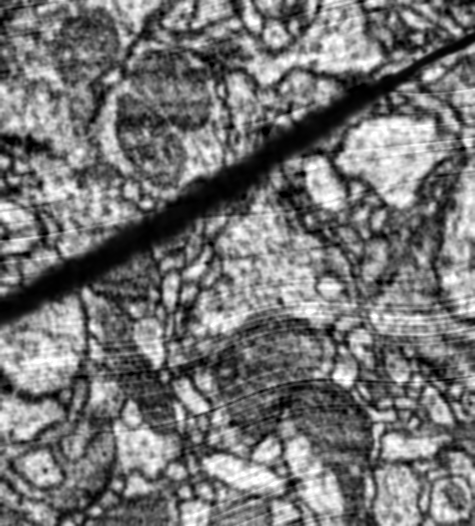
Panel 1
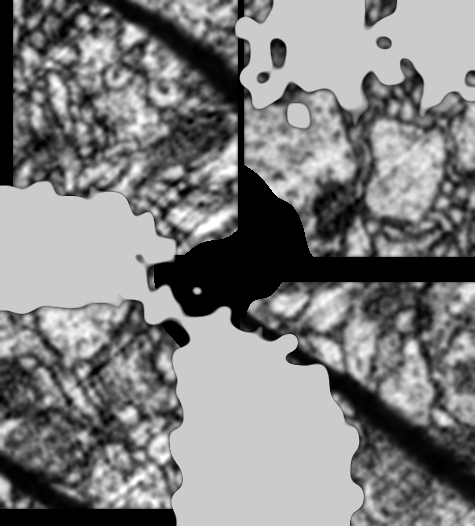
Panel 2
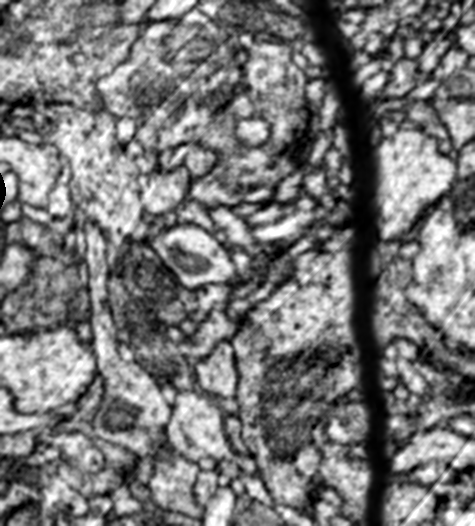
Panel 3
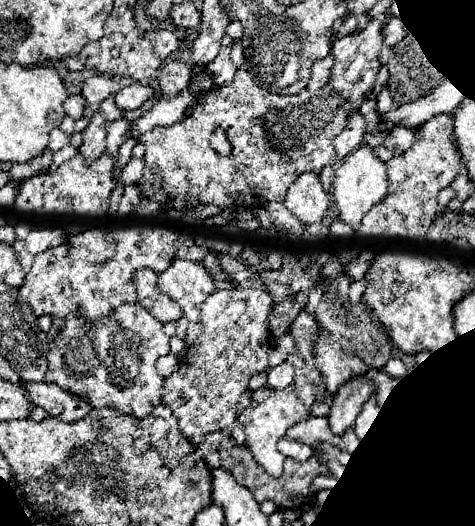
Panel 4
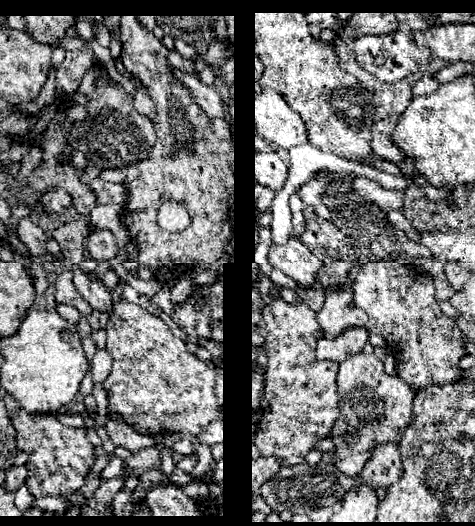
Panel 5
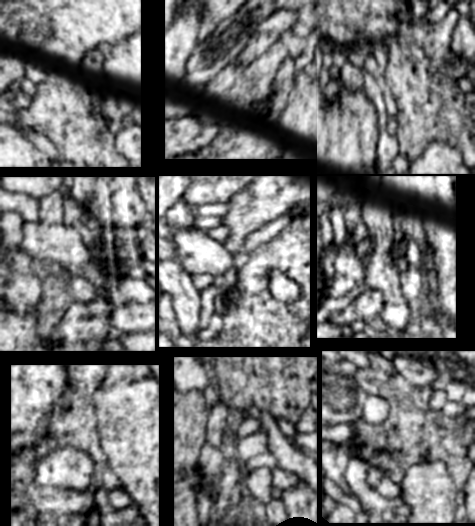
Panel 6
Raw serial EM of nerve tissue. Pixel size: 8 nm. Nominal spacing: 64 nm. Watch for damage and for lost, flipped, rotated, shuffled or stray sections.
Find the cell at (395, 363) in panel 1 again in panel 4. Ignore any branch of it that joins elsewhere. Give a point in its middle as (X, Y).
(188, 14)

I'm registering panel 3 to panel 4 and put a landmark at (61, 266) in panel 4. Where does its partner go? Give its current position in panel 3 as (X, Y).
(281, 96)

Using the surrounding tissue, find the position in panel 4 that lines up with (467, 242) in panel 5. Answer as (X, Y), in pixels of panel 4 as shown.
(333, 350)

